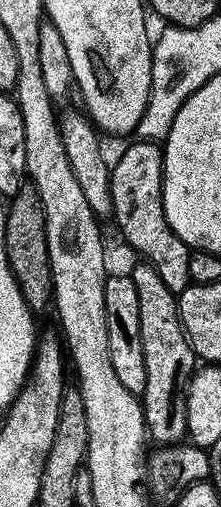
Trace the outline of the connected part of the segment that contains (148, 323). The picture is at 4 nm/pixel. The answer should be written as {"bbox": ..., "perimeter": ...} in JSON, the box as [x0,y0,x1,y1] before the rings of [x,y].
{"bbox":[128,262,196,442],"perimeter":[[[138,262],[134,269],[129,269],[128,275],[132,282],[136,282],[136,299],[140,305],[140,346],[144,346],[146,375],[140,399],[146,431],[151,441],[178,442],[187,435],[186,398],[179,393],[187,387],[190,377],[196,371],[194,347],[186,337],[178,313],[178,297],[172,290],[168,290],[168,286],[164,286],[164,281],[160,279],[160,274],[156,274],[154,267]]]}

